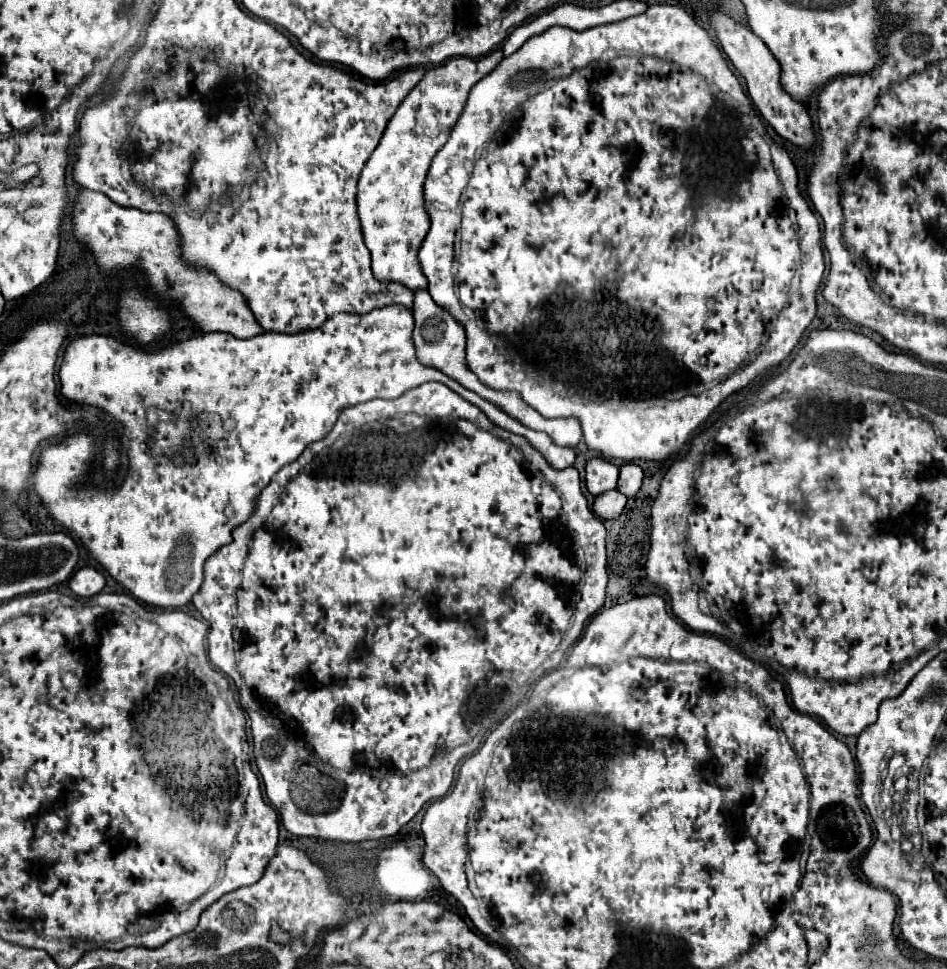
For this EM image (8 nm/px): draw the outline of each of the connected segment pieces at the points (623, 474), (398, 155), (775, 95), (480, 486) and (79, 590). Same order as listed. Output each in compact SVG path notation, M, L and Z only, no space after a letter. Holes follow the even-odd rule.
M634 461L624 463L620 467L620 479L618 479L618 491L624 493L626 497L636 495L636 491L642 485L642 469Z
M490 51L486 57L470 59L470 57L452 57L448 63L428 69L422 77L422 81L408 93L408 97L400 103L398 111L390 119L378 147L370 155L370 159L364 165L364 171L358 181L358 217L362 223L362 233L364 233L364 243L372 253L372 271L378 279L382 281L398 281L406 285L408 289L416 291L420 287L426 287L426 275L420 269L418 261L418 249L430 229L430 217L424 207L424 179L428 175L430 163L434 155L444 147L448 141L448 135L456 121L462 115L462 109L466 105L470 89L488 73L492 73L498 63L502 61L502 51Z
M714 13L712 25L716 29L716 35L720 39L724 53L728 55L728 59L732 61L736 71L746 79L748 93L750 93L754 105L758 107L760 115L774 127L774 131L780 137L792 141L794 145L810 147L814 143L814 129L812 129L810 115L800 101L796 101L794 97L790 97L784 91L784 87L780 83L780 65L778 65L776 57L772 57L770 49L762 43L762 39L758 39L748 27L736 23L734 19L726 17L724 13Z
M442 383L420 385L418 389L412 389L410 393L404 393L400 399L394 399L394 401L374 399L364 405L346 407L340 413L332 431L322 441L310 443L304 449L302 453L304 465L312 457L310 465L302 469L304 467L302 461L296 459L294 463L282 467L272 477L270 485L258 495L256 507L250 519L232 531L234 541L230 545L220 547L204 563L204 583L198 589L198 593L192 597L192 603L202 613L202 617L210 623L208 657L212 665L218 667L222 673L226 673L230 679L234 679L234 685L238 687L240 703L244 705L250 717L250 723L252 723L250 727L252 727L252 737L254 737L254 757L256 757L258 771L264 779L266 795L270 803L274 805L274 809L282 815L282 823L292 835L318 837L318 839L328 839L328 841L366 841L366 839L382 839L382 837L396 835L424 807L424 803L442 799L448 793L454 781L455 767L457 765L462 767L462 763L470 755L474 755L486 743L490 735L496 735L498 745L500 745L506 731L497 729L498 724L506 719L519 704L530 701L530 698L526 698L527 693L543 675L566 662L568 653L574 645L590 643L582 639L586 633L586 627L598 613L614 607L606 603L606 581L608 581L606 529L602 525L602 519L588 509L588 503L581 488L579 472L574 467L568 467L560 471L560 477L558 477L554 475L554 469L550 469L552 471L550 479L562 479L562 483L578 485L578 489L566 489L566 485L562 485L562 495L560 495L554 491L552 481L548 483L540 473L532 475L532 471L522 465L522 455L514 449L514 445L520 447L528 463L546 477L548 467L546 467L546 459L542 457L542 453L538 453L524 437L518 437L506 429L496 427L480 409L476 409L476 405L470 405L466 399L462 399L460 395L456 395L452 389L448 389ZM368 481L372 481L374 487L388 485L388 489L368 489ZM568 527L578 535L578 543L586 559L582 599L576 605L576 611L582 605L582 633L576 641L566 641L566 635L574 619L572 613L576 615L570 599L574 595L574 587L580 583L580 567L574 557L574 547L576 547L574 533ZM262 709L266 709L266 713L274 713L282 721L296 721L304 731L307 746L321 761L320 759L316 761L316 757L300 741L296 741L288 733L282 733L282 729L274 729L272 725L266 725L266 719L262 717Z
M82 567L76 571L76 577L70 579L70 589L80 597L92 597L102 591L106 585L104 575L96 567Z

